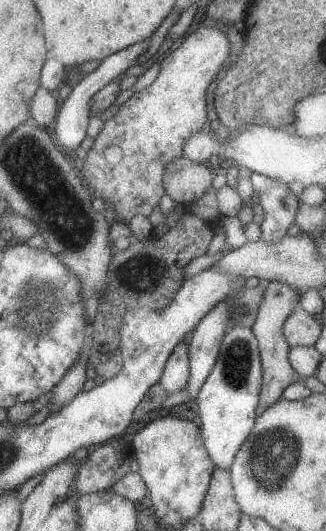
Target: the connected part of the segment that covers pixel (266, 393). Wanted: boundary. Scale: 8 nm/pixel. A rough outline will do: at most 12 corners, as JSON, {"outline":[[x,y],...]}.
{"outline":[[272,280],[252,325],[263,382],[256,415],[300,381],[289,362],[284,322],[299,290]]}

